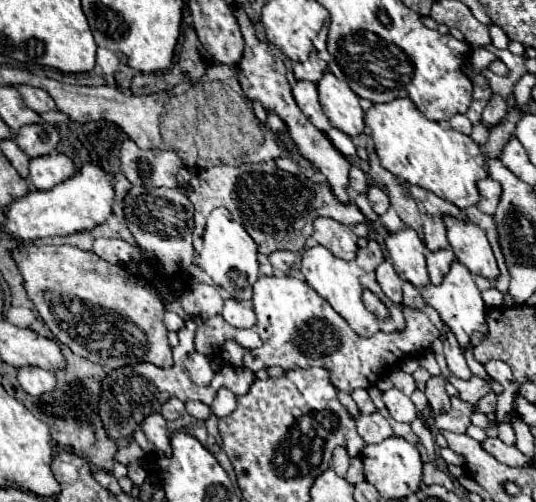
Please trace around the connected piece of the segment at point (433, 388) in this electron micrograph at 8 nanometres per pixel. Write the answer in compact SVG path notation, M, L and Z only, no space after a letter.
M431 376L427 380L425 394L427 394L427 400L429 400L429 404L431 404L431 408L433 408L435 414L445 412L445 410L451 408L449 394L445 392L445 378L443 376Z

